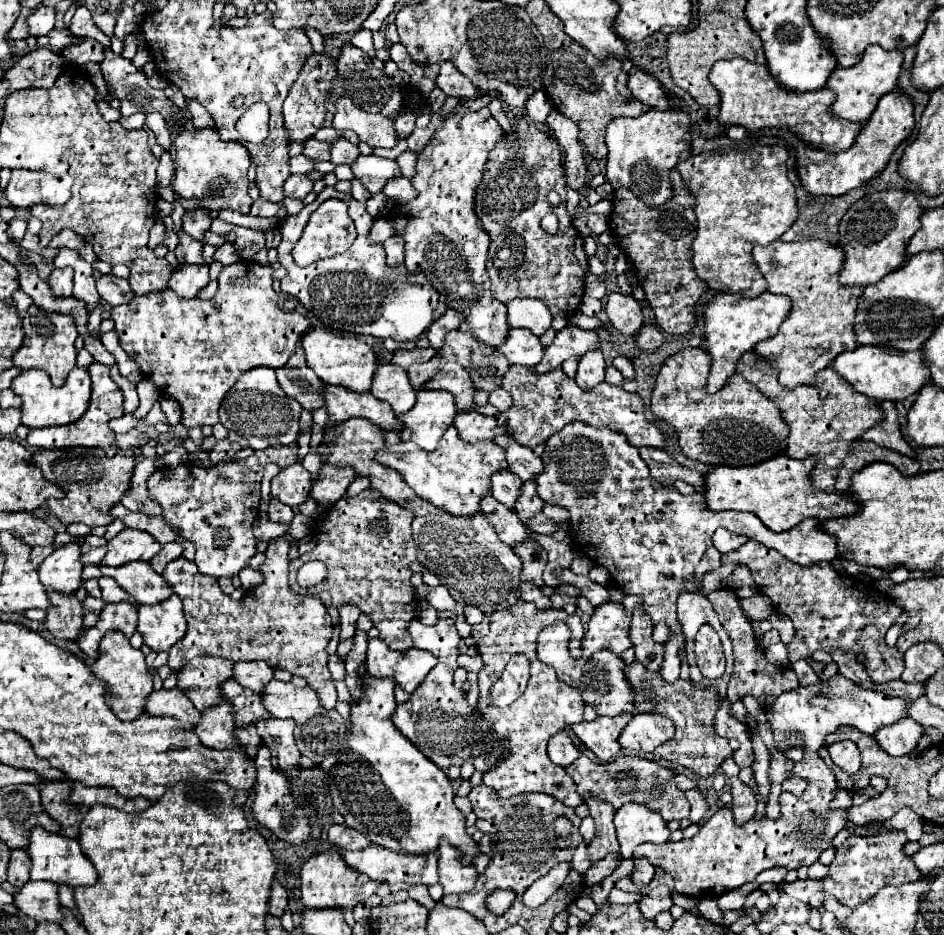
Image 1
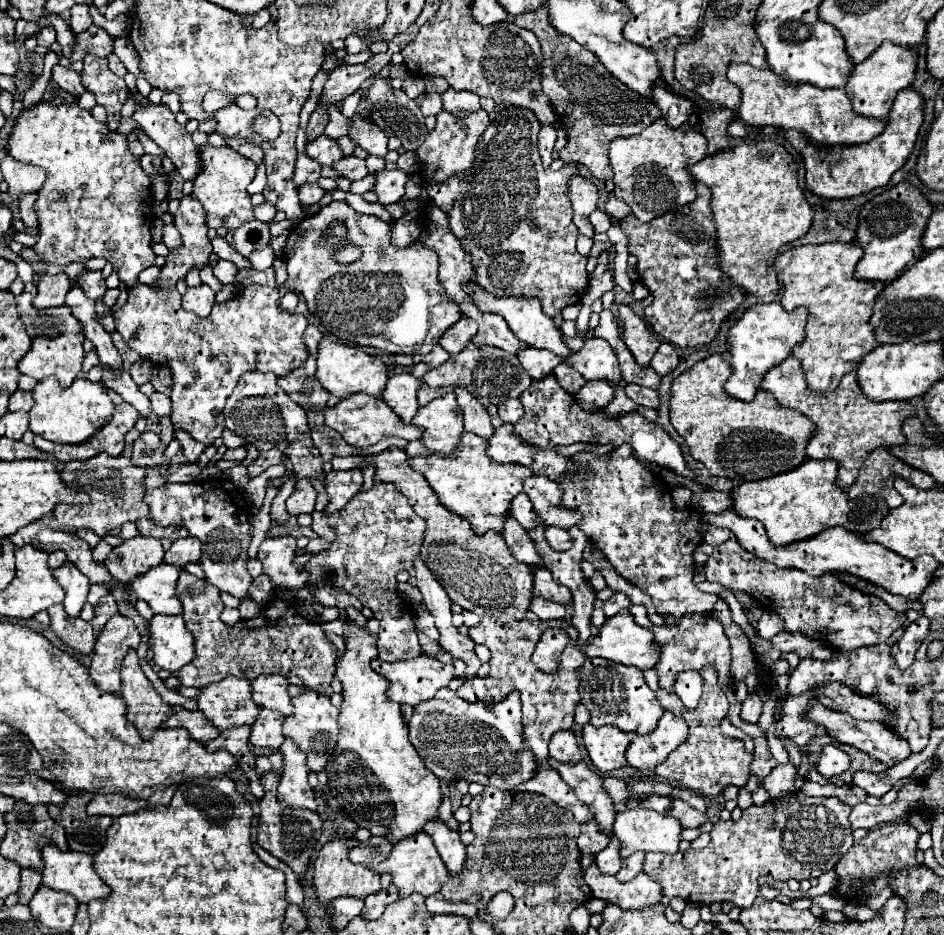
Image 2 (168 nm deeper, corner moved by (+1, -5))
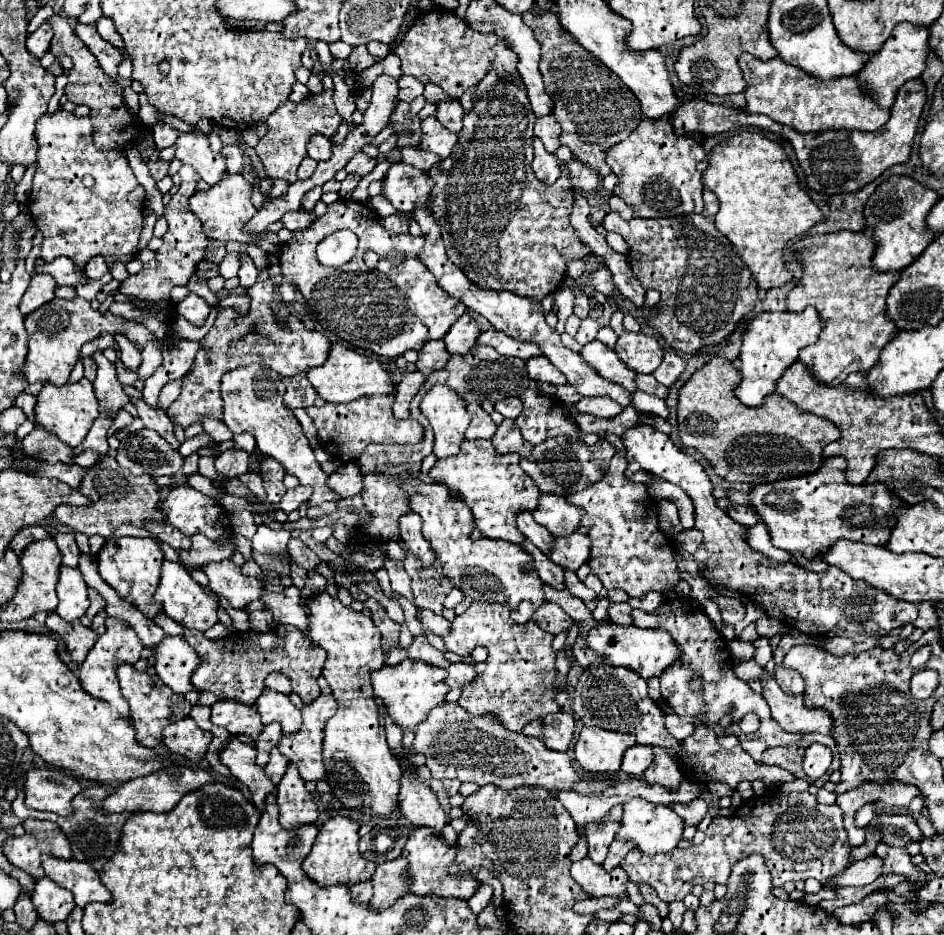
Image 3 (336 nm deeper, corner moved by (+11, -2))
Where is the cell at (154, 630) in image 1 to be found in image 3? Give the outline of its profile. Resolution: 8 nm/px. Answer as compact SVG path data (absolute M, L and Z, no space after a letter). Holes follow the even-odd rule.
M166 635L154 649L154 669L158 677L176 693L194 689L190 675L198 665L200 659L182 635Z

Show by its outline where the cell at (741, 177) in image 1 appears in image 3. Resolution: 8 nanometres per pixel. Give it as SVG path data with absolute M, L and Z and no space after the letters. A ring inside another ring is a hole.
M738 133L710 151L702 181L720 201L716 229L742 257L758 289L770 291L788 283L792 273L786 271L782 253L792 237L822 221L822 213L800 187L784 149L760 133Z

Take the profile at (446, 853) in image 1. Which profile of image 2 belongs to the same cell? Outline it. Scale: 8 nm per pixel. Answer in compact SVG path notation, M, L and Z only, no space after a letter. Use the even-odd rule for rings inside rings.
M428 820L422 830L434 838L434 844L442 860L446 862L450 874L458 876L466 858L466 846L460 842L460 832L448 828L448 824L442 820Z

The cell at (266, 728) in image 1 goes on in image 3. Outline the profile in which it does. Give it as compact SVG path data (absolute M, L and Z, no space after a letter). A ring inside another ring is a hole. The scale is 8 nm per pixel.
M288 765L286 775L276 787L276 807L280 813L280 825L284 829L294 829L300 823L314 823L318 817L316 803L312 795L306 791L302 777L298 775L296 765Z

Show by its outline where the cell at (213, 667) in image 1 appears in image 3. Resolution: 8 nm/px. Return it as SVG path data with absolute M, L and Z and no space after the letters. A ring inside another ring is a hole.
M220 699L212 705L212 723L224 727L230 735L252 735L262 731L260 713L254 705L244 705L236 699Z

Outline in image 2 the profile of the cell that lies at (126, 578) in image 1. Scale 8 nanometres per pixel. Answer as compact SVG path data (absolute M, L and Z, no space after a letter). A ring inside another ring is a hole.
M160 564L146 572L146 576L138 576L128 588L146 600L154 614L182 614L182 600L176 594L180 570L172 564Z

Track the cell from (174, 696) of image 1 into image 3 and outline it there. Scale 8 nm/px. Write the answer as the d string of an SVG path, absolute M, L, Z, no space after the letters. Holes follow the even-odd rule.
M184 717L172 725L164 727L162 743L176 755L184 755L192 761L198 761L206 755L206 749L212 741L210 731L202 731L192 717Z

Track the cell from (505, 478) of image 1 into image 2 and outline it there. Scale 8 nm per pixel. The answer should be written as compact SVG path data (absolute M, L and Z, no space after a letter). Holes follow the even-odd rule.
M518 494L514 500L512 500L512 508L510 508L510 514L518 520L518 524L526 530L532 530L538 526L538 516L534 516L534 508L532 508L532 502L526 494Z

